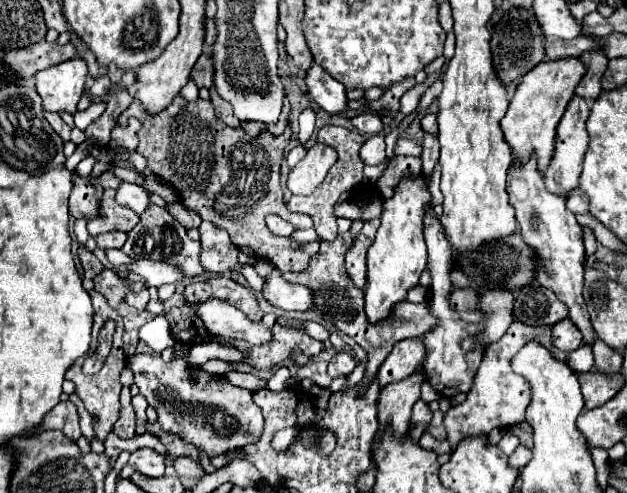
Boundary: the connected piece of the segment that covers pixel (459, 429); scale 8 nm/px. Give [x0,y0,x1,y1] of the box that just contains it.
[444,321,566,447]

